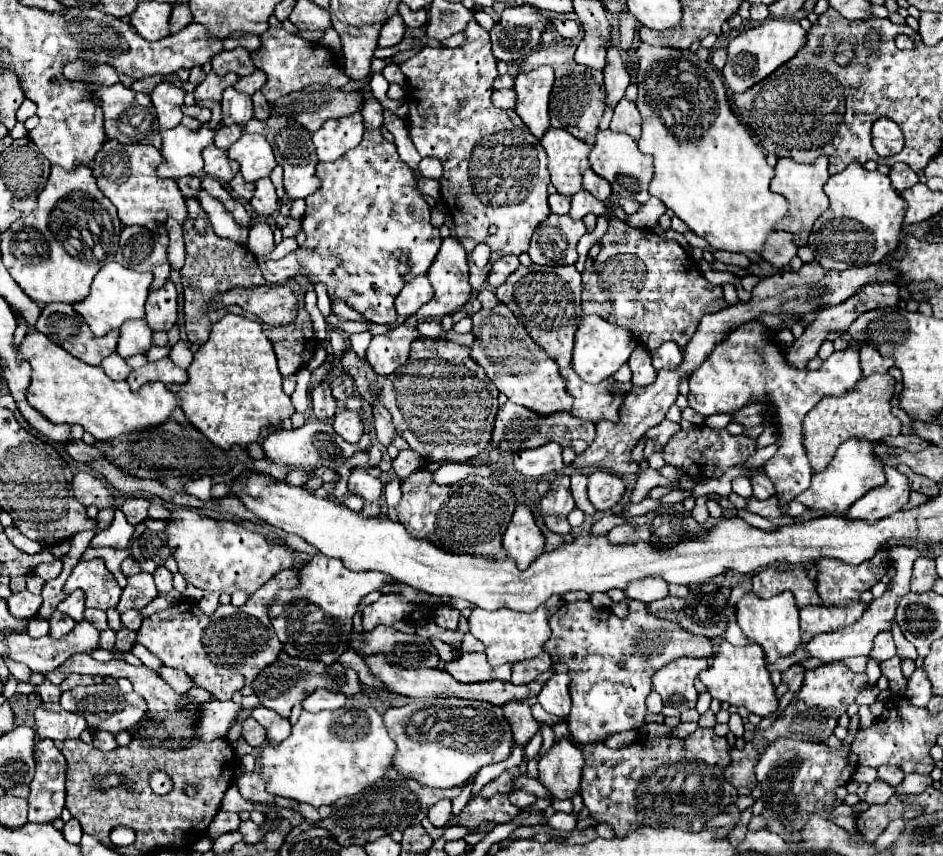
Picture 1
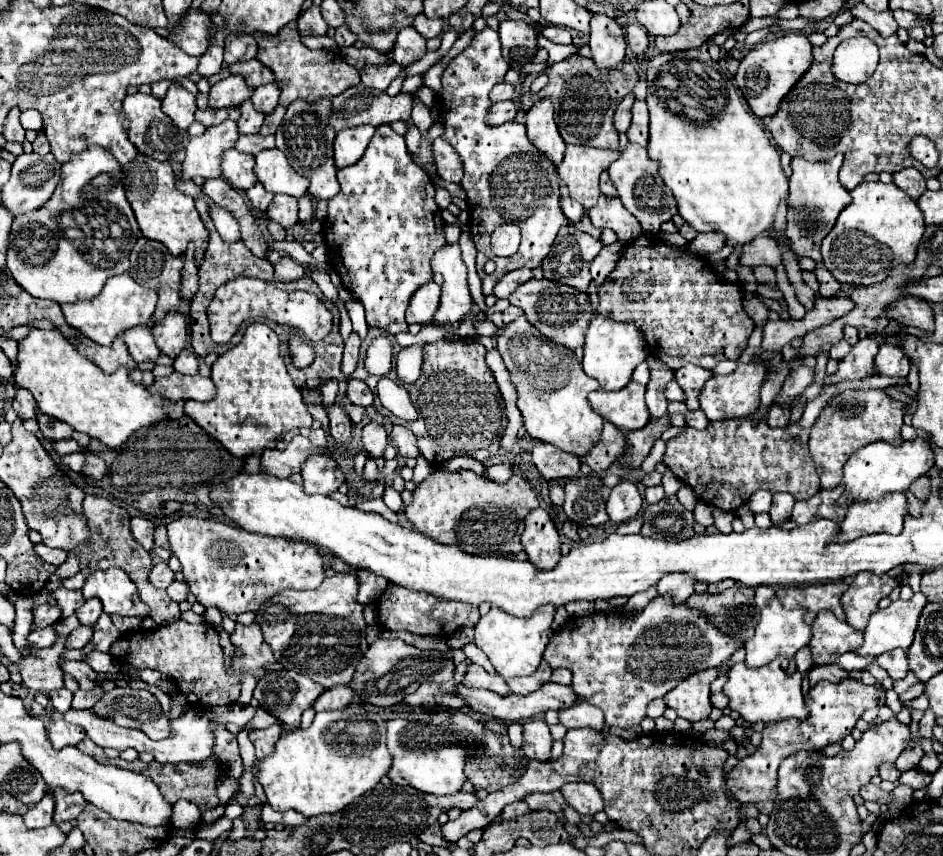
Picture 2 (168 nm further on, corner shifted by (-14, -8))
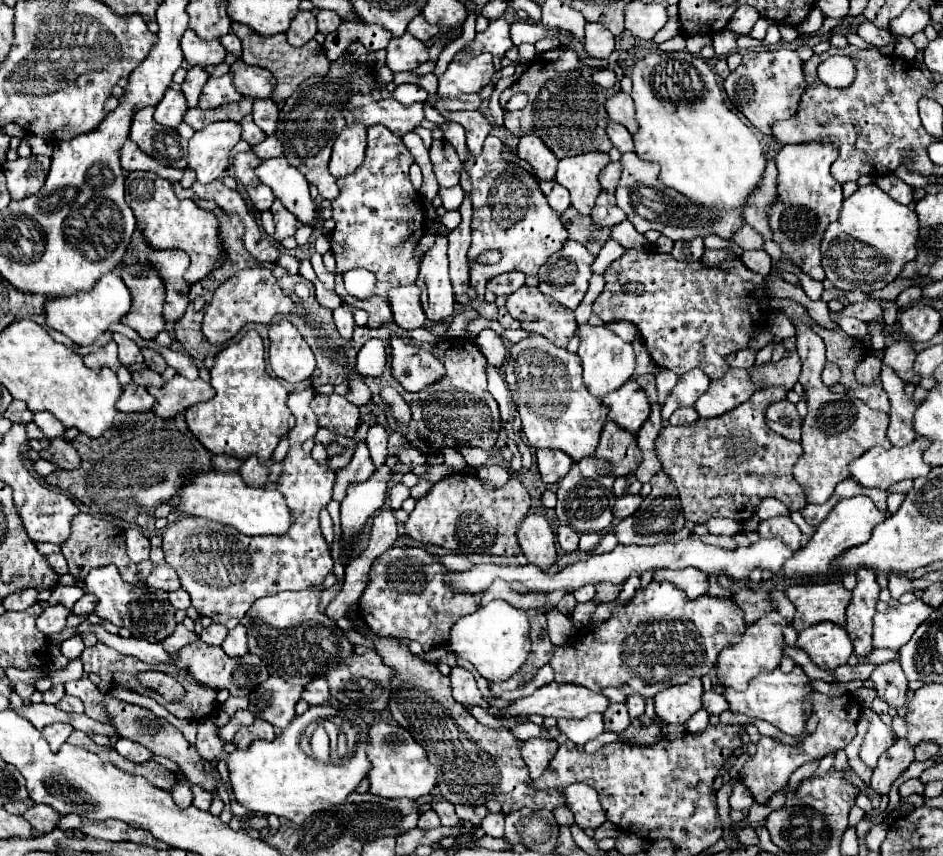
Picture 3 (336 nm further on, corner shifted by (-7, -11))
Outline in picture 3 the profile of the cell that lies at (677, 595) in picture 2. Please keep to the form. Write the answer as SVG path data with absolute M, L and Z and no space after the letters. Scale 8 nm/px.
M659 569L653 575L655 581L669 581L673 583L677 589L685 591L685 595L689 599L697 599L701 595L707 595L709 591L709 577L705 577L705 573L701 573L699 569L681 569L681 571L671 571L671 569Z

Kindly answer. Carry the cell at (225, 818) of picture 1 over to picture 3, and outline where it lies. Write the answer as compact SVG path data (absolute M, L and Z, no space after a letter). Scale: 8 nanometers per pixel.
M211 719L199 721L199 731L197 731L197 741L195 741L195 749L199 751L199 755L205 761L215 761L221 757L225 743L217 737L217 727L213 725Z

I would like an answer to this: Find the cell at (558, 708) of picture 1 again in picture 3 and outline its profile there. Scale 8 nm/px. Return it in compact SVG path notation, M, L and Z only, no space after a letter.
M591 713L585 719L559 719L557 727L563 735L567 735L573 743L585 745L589 739L595 739L603 733L603 715Z

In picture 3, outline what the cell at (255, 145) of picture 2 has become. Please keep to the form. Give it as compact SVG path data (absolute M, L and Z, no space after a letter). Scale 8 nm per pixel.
M267 137L263 143L253 147L255 155L259 159L273 159L273 157L283 157L283 149L281 149L281 141L277 141L277 137Z

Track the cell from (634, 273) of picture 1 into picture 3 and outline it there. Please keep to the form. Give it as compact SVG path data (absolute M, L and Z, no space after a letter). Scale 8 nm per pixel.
M627 249L627 251L623 253L623 257L619 257L617 261L613 261L613 263L607 267L605 279L607 279L605 289L603 289L603 293L601 293L601 295L595 299L595 303L593 303L593 313L595 313L597 317L601 317L601 321L605 321L605 323L619 321L619 319L631 321L631 323L639 329L639 335L641 335L641 339L645 341L645 345L647 345L647 349L649 349L649 355L651 355L651 359L653 359L653 363L655 363L657 367L665 367L665 369L669 369L669 371L675 371L677 375L683 375L683 373L687 373L687 371L699 367L699 369L703 369L703 371L711 377L711 381L717 381L717 379L721 379L721 377L727 373L729 365L725 363L725 357L727 357L729 353L747 349L747 345L749 345L749 341L751 341L751 335L753 335L753 329L765 321L765 311L767 311L770 301L770 298L764 291L764 287L759 285L759 281L763 283L765 279L763 279L763 277L759 279L757 273L749 271L749 269L741 263L739 257L731 257L731 259L723 261L723 263L715 267L705 267L705 265L701 265L701 263L681 263L681 261L677 261L673 255L669 255L669 253L657 253L657 251L653 251L653 249Z

